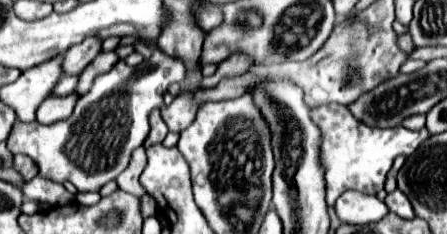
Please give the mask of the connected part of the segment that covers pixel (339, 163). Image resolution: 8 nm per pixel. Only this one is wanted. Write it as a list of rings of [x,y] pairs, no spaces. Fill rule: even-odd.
[[[319,106],[311,110],[313,122],[321,126],[321,160],[325,162],[325,186],[327,186],[327,206],[333,206],[335,200],[345,190],[361,190],[365,194],[377,194],[385,184],[385,174],[393,166],[393,160],[403,154],[411,156],[423,140],[429,138],[427,130],[407,130],[395,126],[389,130],[373,130],[363,122],[355,122],[345,106]]]

